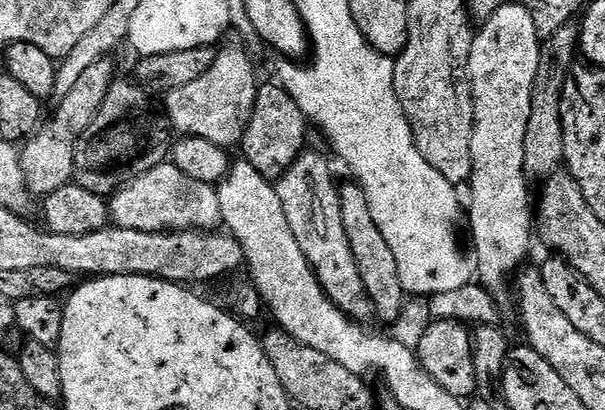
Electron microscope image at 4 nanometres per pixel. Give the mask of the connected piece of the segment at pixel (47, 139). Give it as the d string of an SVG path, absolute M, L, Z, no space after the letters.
M111 57L102 58L86 69L70 94L57 103L57 110L37 129L36 133L23 145L21 160L23 175L26 176L28 190L38 198L45 198L50 192L69 185L75 177L76 148L81 136L89 130L94 116L101 110L112 83L116 80L116 68Z

